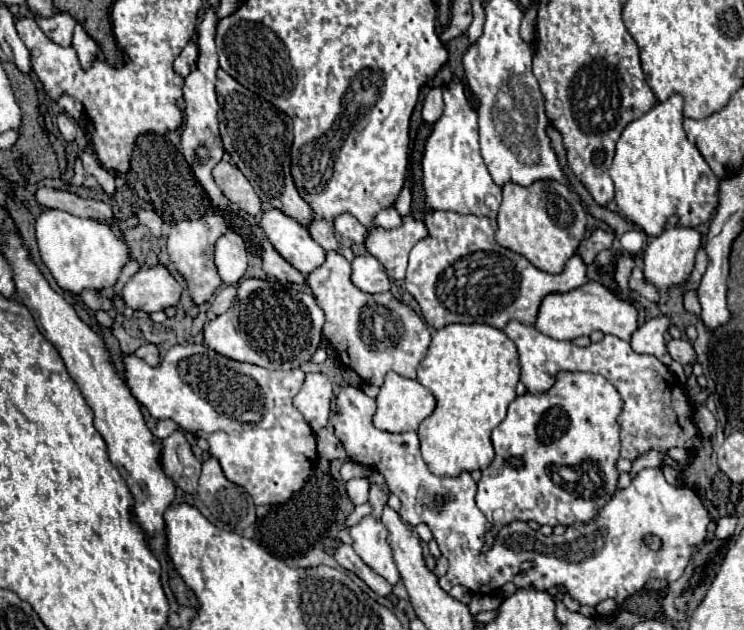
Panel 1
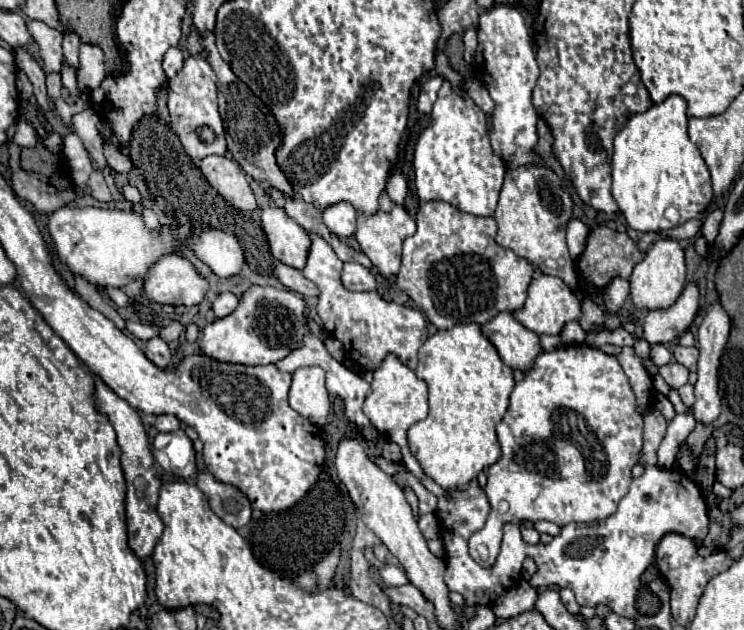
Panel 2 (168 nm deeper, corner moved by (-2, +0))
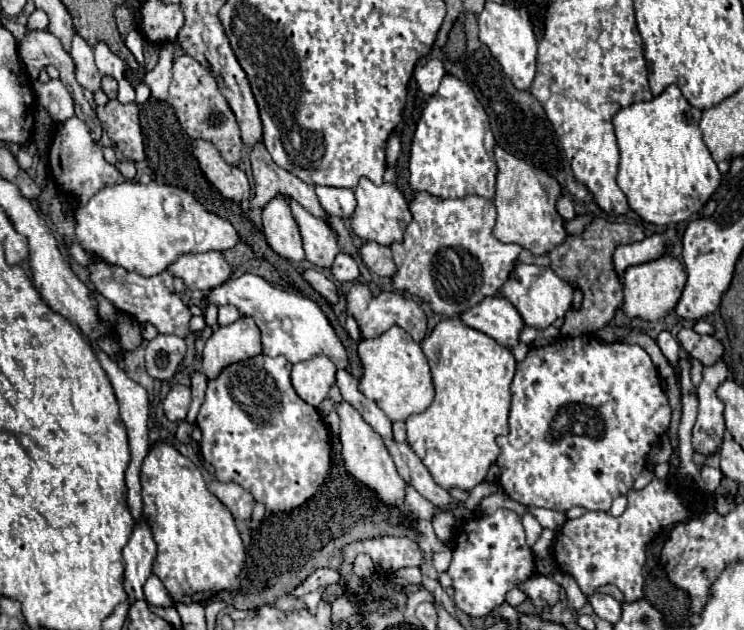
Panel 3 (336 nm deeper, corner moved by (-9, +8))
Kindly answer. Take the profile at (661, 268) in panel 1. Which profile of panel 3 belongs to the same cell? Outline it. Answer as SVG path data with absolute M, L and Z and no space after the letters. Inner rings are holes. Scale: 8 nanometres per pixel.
M665 254L653 262L631 266L625 270L623 276L623 306L621 310L631 318L643 318L643 320L661 320L665 318L677 304L683 286L685 286L687 274L683 270L683 264L675 260L673 256Z

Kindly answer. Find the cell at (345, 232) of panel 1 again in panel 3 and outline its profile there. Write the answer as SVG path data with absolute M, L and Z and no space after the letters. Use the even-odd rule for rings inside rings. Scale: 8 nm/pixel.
M315 186L315 194L327 214L349 218L357 206L353 190L349 188L333 188L333 186Z

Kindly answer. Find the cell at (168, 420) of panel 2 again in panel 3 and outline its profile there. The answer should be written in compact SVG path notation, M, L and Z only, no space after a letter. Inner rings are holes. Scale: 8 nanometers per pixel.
M181 384L173 386L171 392L167 394L167 398L163 400L165 416L167 416L171 422L181 422L181 420L185 420L189 406L191 406L191 390L189 390L189 386L181 386Z

